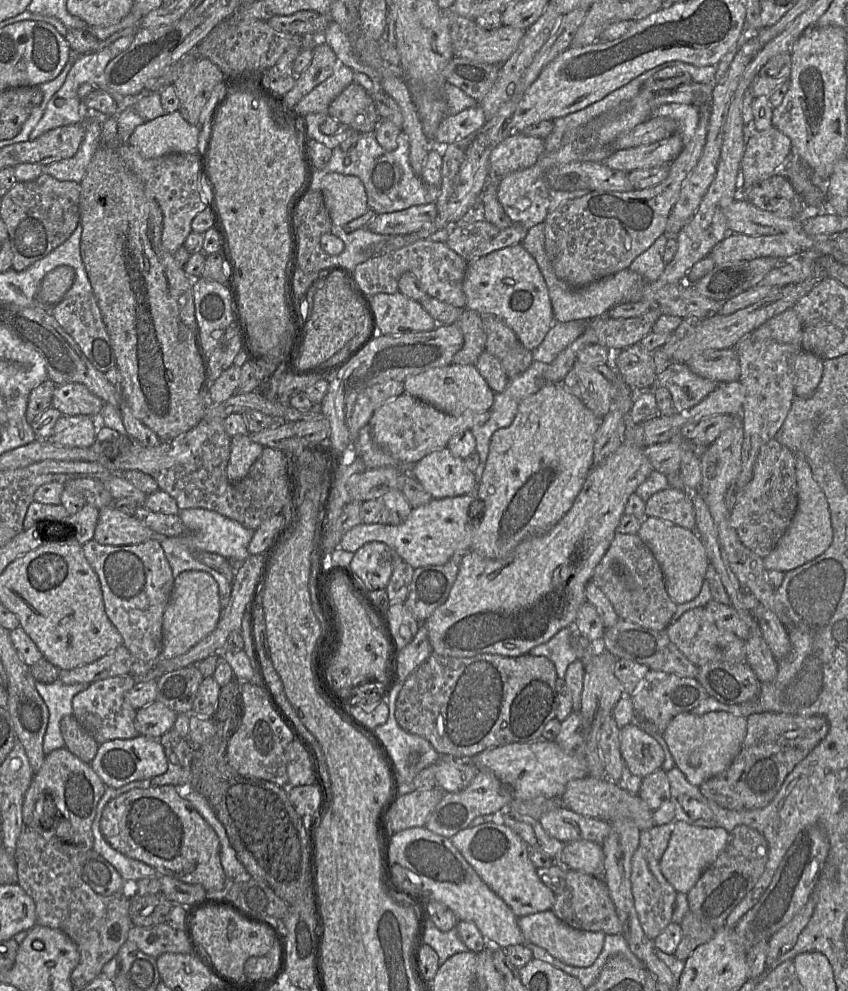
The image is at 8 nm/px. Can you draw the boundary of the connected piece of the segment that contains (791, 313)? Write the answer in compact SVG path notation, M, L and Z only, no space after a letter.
M793 308L772 317L751 334L758 340L772 339L779 343L799 346L802 335L802 324Z

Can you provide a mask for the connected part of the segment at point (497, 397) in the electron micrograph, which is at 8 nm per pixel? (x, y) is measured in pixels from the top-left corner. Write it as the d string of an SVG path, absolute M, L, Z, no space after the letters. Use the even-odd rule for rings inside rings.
M533 360L524 372L509 379L504 391L494 393L494 403L489 410L489 419L471 429L476 440L475 452L480 459L479 466L474 471L476 486L481 480L485 467L491 436L496 430L508 427L518 412L520 402L545 385L544 372L547 367L548 363Z

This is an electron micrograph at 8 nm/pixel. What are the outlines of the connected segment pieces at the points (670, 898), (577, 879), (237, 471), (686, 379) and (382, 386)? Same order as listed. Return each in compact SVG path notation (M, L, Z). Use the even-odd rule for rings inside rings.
M641 846L637 848L632 857L630 879L639 922L645 935L654 940L671 922L677 892L662 874L659 860Z
M567 869L565 886L559 894L556 894L551 911L562 922L577 930L602 932L605 935L622 934L622 924L602 877Z
M249 433L233 436L230 458L226 468L228 479L239 481L244 478L262 453L263 448L261 444L250 438Z
M672 362L666 369L659 371L652 391L665 387L679 411L690 410L711 394L719 384L695 374L682 363Z
M388 380L362 390L355 401L349 421L350 442L357 439L360 430L367 425L377 408L386 401L405 392L403 382Z

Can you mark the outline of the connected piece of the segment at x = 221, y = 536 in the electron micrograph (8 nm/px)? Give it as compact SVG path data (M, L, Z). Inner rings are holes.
M203 508L180 510L179 516L185 526L186 532L175 537L160 537L161 539L159 540L171 566L173 576L176 578L182 572L189 570L203 571L210 574L218 583L219 597L223 610L232 592L232 581L229 581L217 570L199 562L195 558L194 553L198 551L215 553L233 562L233 564L241 564L250 556L248 545L253 537L254 530L248 529L239 522L215 511Z

